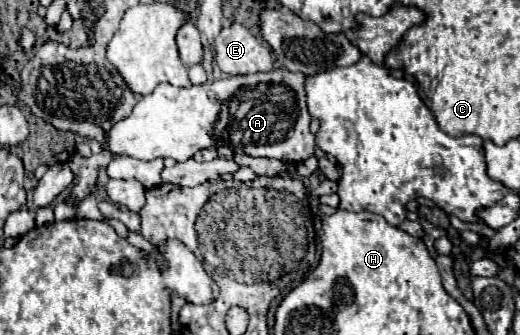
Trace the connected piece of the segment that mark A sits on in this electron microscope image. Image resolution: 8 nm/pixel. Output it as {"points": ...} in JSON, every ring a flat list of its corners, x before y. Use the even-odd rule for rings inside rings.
{"points":[[285,67,273,69,267,73,255,75,235,75,217,81,207,81,203,85,191,85,187,89,171,87,169,83,161,83,151,95,145,95,137,101,131,115,113,123,109,131,105,131,105,141,91,139,91,151,111,151,113,155,127,155,141,161,153,161,159,157,171,157,175,161,191,159,199,149,205,147,231,147,241,149,253,157,273,157,283,163,299,163,309,159,315,153,315,137,309,133,311,115,305,105,305,89,303,75,291,73]]}

